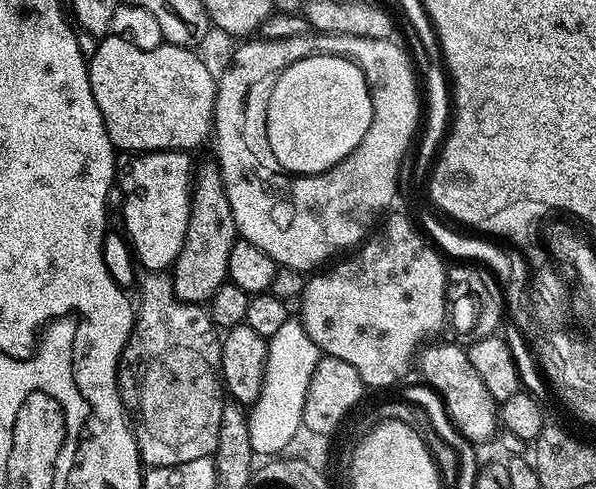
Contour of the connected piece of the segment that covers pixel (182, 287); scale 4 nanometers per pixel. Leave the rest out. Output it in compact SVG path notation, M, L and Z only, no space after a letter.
M210 162L197 169L192 180L190 218L184 246L172 269L172 283L176 298L189 304L205 305L222 284L228 280L228 254L239 239L238 227L232 218L232 206L228 206L228 194L224 190L224 178L217 163Z

